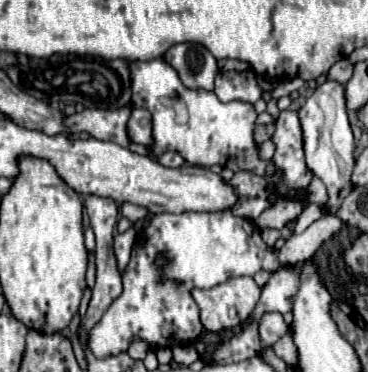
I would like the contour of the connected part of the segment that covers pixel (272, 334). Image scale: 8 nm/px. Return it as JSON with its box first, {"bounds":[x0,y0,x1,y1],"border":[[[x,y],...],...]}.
{"bounds":[259,313,289,347],"border":[[[281,313],[263,315],[263,319],[259,323],[259,333],[261,333],[263,347],[273,347],[287,331],[289,331],[289,325],[283,321]]]}

